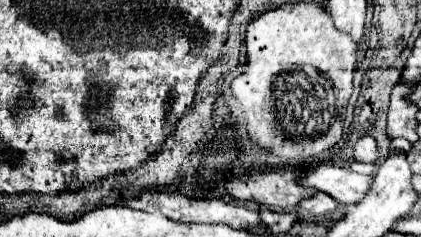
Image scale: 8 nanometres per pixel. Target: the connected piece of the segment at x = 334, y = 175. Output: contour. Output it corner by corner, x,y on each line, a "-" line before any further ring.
320,164
304,180
320,192
330,194
342,204
362,202
374,188
374,178
364,174
354,174
352,170
338,168
334,164

